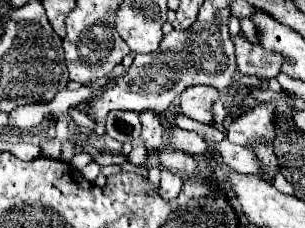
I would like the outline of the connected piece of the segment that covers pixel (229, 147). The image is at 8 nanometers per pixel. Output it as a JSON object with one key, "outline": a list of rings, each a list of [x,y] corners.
{"outline":[[[221,140],[215,144],[215,150],[223,156],[221,160],[235,172],[241,174],[257,174],[261,170],[261,164],[257,156],[245,148],[245,146],[235,146],[229,140]]]}

